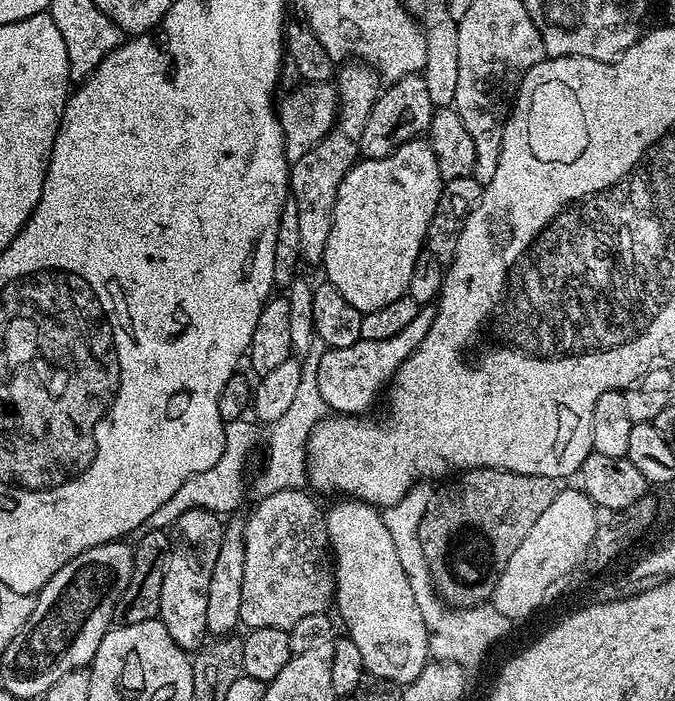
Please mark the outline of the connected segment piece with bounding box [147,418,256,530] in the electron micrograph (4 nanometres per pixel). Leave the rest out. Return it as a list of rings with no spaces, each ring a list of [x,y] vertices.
[[[247,419],[227,421],[224,425],[224,442],[222,458],[210,466],[210,470],[202,470],[202,474],[194,474],[174,490],[173,496],[162,502],[154,514],[150,514],[147,527],[152,530],[168,530],[176,525],[178,518],[186,514],[186,510],[205,508],[217,514],[232,512],[244,500],[244,467],[248,464],[248,451],[255,446],[256,440],[252,437],[252,428]]]

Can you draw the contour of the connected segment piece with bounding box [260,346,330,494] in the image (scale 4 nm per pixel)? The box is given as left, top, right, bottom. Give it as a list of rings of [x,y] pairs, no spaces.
[[[312,347],[302,360],[302,382],[298,382],[298,391],[294,402],[286,409],[286,414],[278,418],[268,429],[268,453],[264,456],[264,473],[260,476],[261,493],[278,490],[303,489],[308,484],[308,435],[319,420],[329,415],[326,402],[322,402],[322,393],[318,390],[318,362],[321,349]]]

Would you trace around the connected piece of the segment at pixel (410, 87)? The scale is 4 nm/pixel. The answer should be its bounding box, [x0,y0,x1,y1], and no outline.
[360,75,434,160]

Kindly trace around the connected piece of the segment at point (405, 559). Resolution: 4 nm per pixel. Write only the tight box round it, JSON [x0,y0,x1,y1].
[382,482,514,670]

